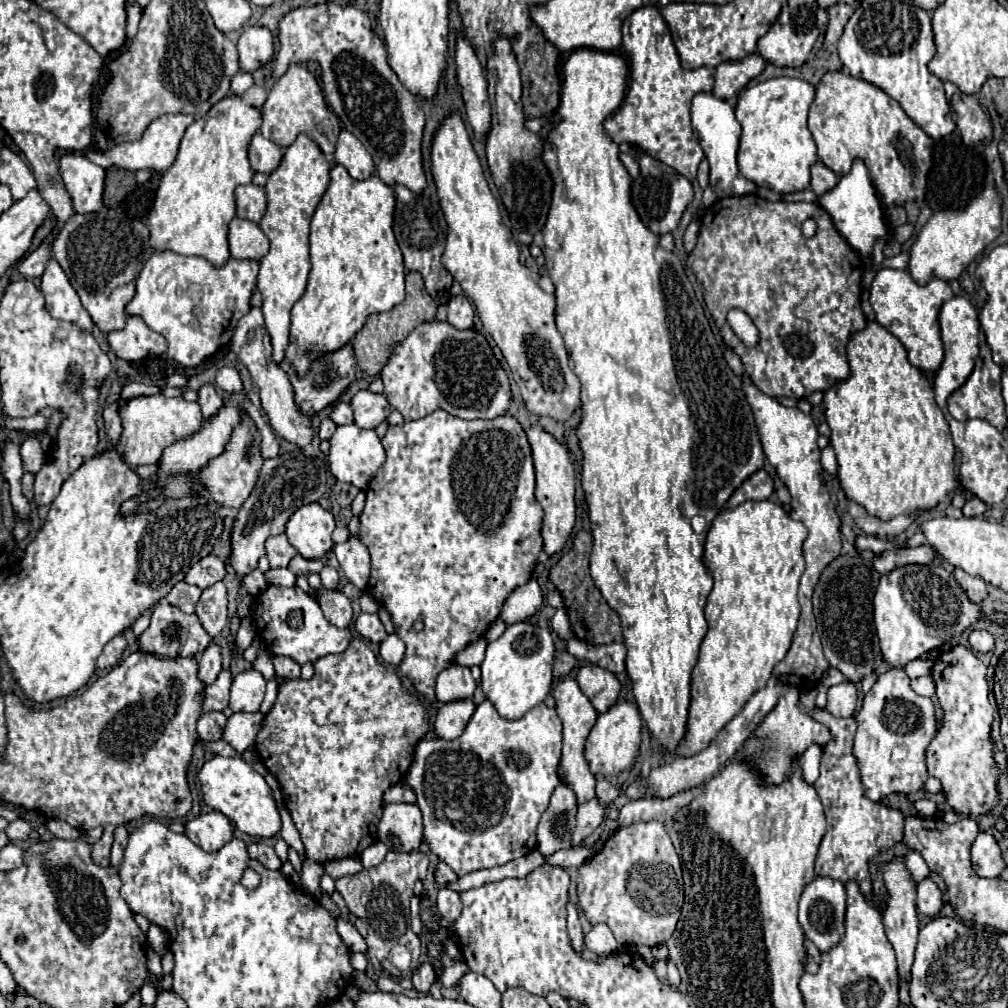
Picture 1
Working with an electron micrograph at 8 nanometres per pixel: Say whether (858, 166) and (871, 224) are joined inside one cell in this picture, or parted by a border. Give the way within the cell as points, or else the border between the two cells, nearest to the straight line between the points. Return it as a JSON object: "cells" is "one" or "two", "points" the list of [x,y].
{"cells":"one","points":[[853,227]]}

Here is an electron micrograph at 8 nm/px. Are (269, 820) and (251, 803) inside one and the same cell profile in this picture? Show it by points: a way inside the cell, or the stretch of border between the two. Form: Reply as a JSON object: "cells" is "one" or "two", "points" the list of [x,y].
{"cells":"one","points":[[260,812]]}

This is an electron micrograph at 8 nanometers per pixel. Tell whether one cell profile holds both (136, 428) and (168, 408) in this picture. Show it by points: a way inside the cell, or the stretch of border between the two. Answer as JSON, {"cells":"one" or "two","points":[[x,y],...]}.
{"cells":"one","points":[[150,414]]}

